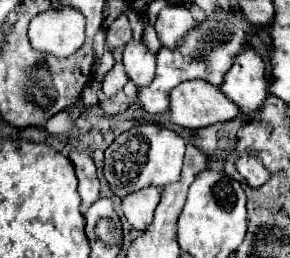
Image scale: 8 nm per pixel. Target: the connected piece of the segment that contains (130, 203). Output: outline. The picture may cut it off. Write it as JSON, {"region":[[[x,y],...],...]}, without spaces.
{"region":[[[158,187],[138,189],[138,191],[134,191],[122,199],[124,217],[128,219],[128,223],[134,229],[144,231],[152,223],[152,215],[154,215],[158,201],[160,201],[160,189]]]}

